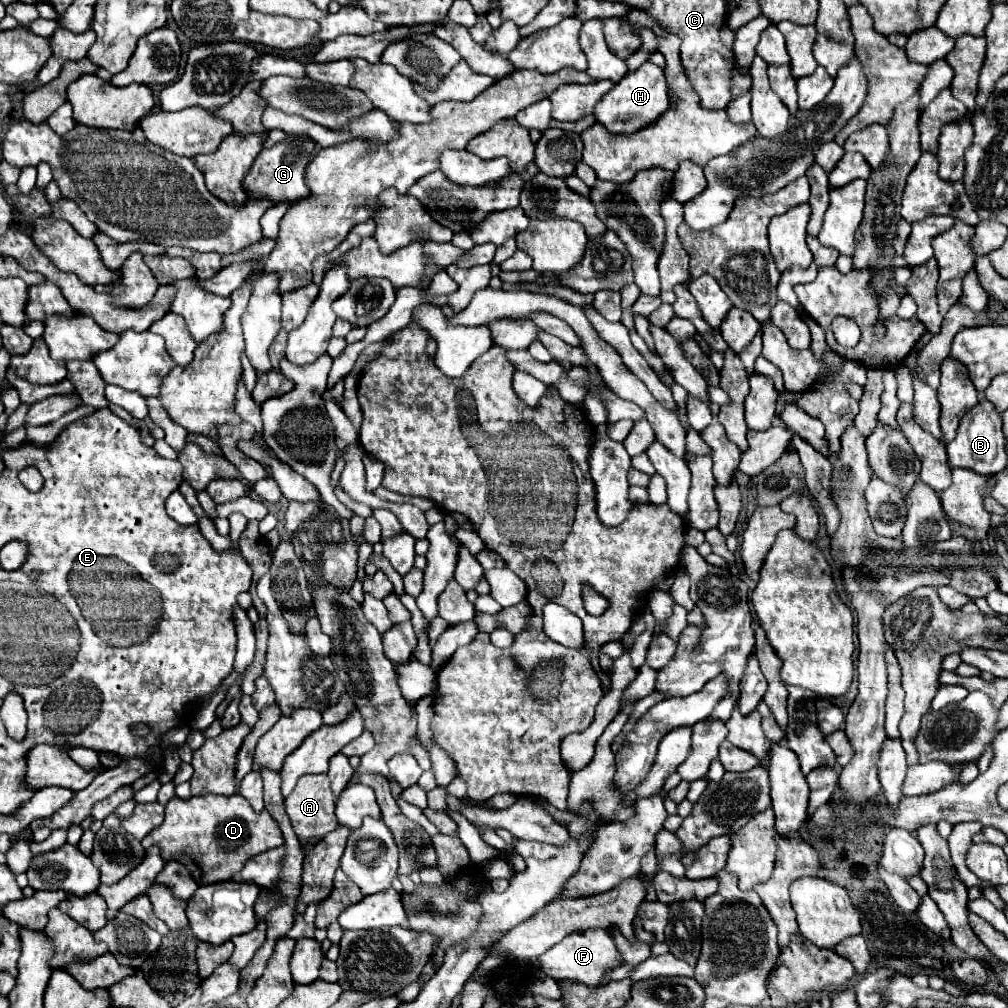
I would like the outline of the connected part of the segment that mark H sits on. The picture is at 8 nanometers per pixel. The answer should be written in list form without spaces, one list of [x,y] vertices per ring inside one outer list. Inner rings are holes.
[[[645,62],[635,72],[627,72],[627,76],[599,100],[599,106],[595,106],[595,116],[599,124],[615,134],[633,134],[659,120],[659,116],[663,116],[667,108],[669,96],[665,74],[659,66]]]

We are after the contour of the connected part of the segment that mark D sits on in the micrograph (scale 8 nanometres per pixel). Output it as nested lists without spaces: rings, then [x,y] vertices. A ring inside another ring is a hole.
[[[203,794],[193,796],[191,800],[169,800],[169,804],[165,806],[165,822],[159,828],[151,830],[141,840],[141,844],[145,848],[157,846],[165,862],[177,860],[185,864],[193,880],[203,886],[229,880],[231,874],[239,872],[239,868],[243,868],[243,864],[251,856],[281,846],[283,836],[267,810],[257,814],[239,794]],[[197,854],[201,864],[197,864]]]

